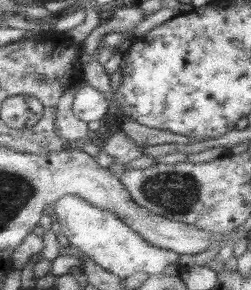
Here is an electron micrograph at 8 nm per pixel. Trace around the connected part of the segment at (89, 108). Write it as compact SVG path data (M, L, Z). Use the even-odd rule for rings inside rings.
M87 84L77 89L74 112L87 123L101 121L109 113L109 103L107 97L99 89Z

